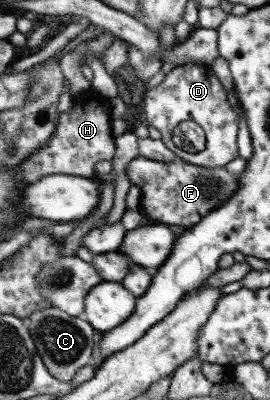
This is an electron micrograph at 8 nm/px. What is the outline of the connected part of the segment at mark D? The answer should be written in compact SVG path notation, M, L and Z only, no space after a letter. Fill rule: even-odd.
M187 63L173 67L164 79L155 87L145 92L143 97L143 116L147 126L153 126L160 132L159 139L176 158L180 158L189 164L203 168L215 168L225 166L238 157L236 147L237 117L231 110L225 91L217 80L212 69L204 63ZM193 120L197 126L203 129L205 135L204 149L188 153L173 145L171 130L183 122Z

